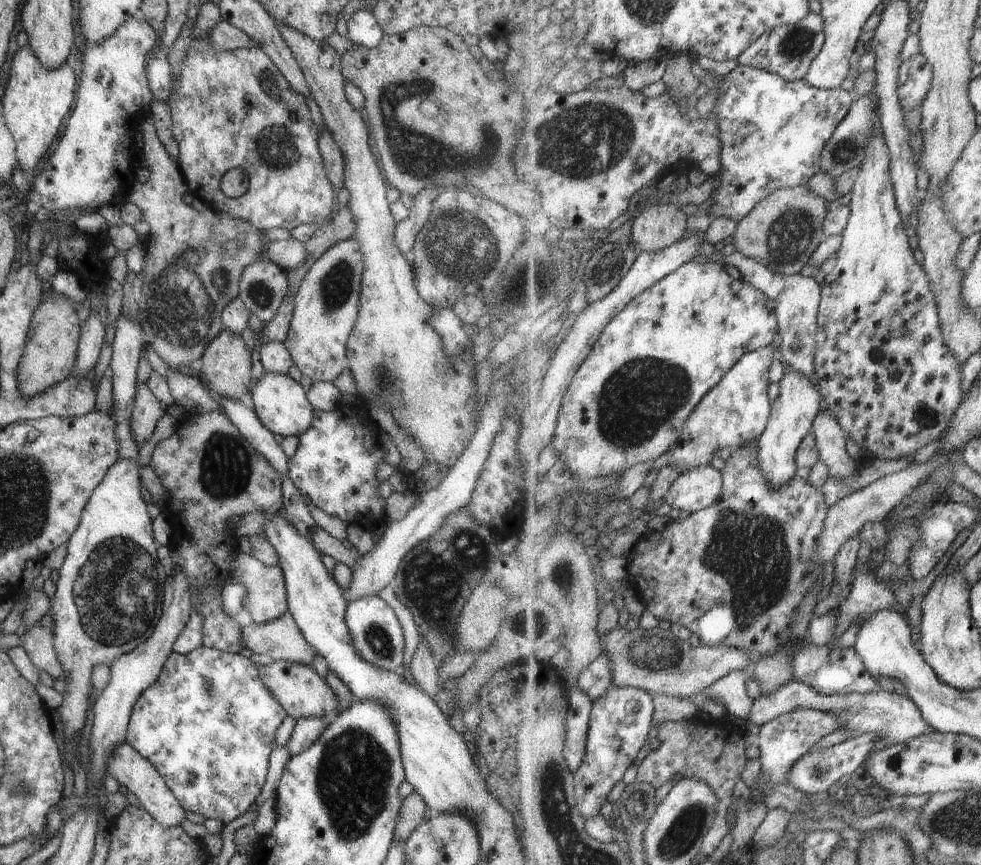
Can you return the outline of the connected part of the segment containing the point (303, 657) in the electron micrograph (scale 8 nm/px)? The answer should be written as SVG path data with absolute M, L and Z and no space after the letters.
M289 611L262 623L240 628L245 650L267 654L273 661L310 664L316 650L303 638Z

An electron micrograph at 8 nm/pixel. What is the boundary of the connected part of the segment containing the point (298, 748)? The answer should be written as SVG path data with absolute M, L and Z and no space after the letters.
M303 717L294 722L289 738L284 746L289 756L299 754L302 750L307 750L312 742L321 734L321 731L331 722L331 717Z

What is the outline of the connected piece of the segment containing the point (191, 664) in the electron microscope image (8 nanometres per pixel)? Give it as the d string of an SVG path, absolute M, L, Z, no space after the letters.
M203 644L184 655L171 652L163 662L157 678L149 686L146 686L134 700L127 721L124 741L139 756L142 756L153 765L153 768L164 778L167 788L179 801L179 806L183 810L191 810L191 812L201 814L205 819L214 818L219 820L223 825L243 814L260 793L268 769L268 758L273 747L275 747L275 731L279 723L287 716L286 712L278 705L278 702L274 700L273 695L266 689L261 677L258 676L258 666L258 664L244 658L239 653L219 652L217 649L211 649Z

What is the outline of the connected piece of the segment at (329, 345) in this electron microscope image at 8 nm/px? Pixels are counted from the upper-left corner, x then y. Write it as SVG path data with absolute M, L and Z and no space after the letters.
M351 236L322 252L308 266L297 287L292 317L282 343L288 348L292 364L312 382L332 382L348 366L346 340L358 313L363 271L357 239Z

